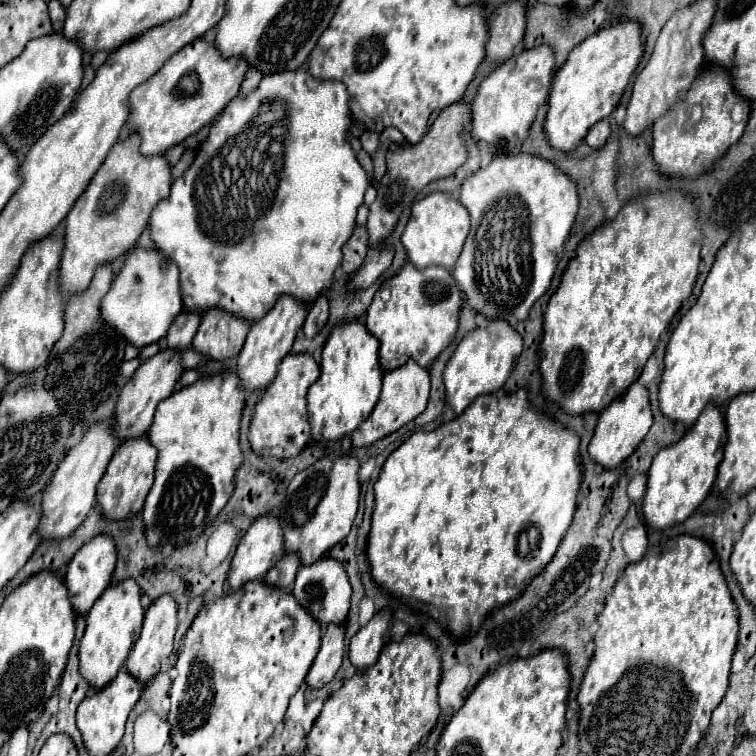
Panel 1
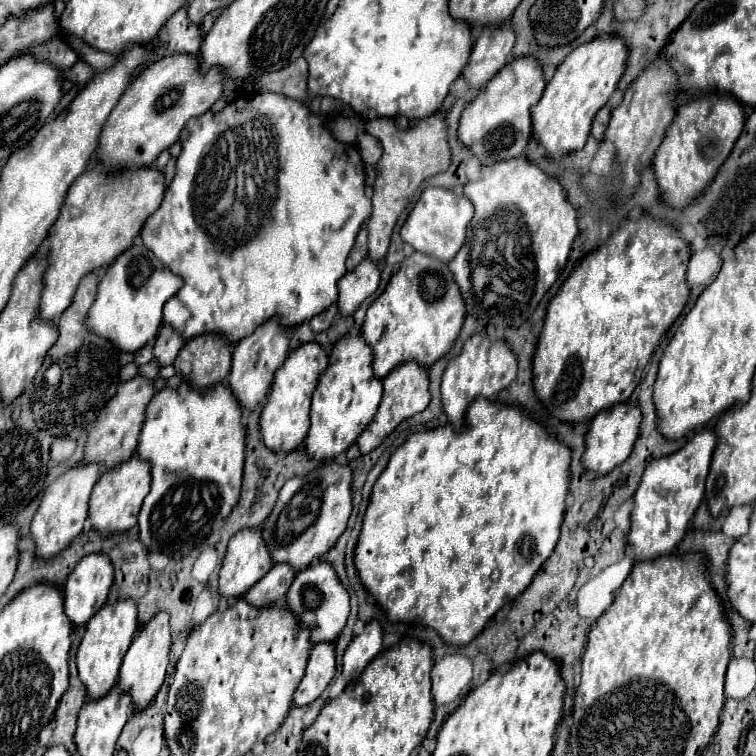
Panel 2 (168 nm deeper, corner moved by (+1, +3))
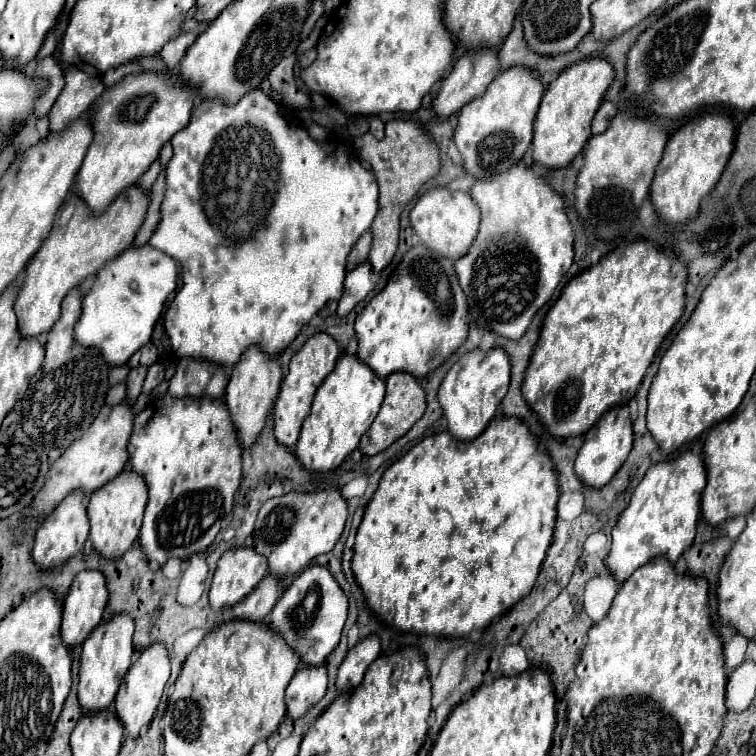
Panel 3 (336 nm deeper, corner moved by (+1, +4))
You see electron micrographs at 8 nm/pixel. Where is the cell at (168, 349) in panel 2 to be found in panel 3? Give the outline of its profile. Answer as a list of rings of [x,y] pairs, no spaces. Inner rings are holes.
[[[153,364],[149,366],[149,372],[147,372],[147,378],[145,378],[145,384],[143,384],[143,394],[149,394],[165,376],[165,370],[161,364]]]

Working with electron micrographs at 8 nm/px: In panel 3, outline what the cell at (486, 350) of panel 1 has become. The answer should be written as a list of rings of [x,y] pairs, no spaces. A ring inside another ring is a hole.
[[[493,348],[489,352],[473,350],[465,354],[457,364],[453,364],[443,384],[439,386],[439,394],[437,394],[451,436],[455,436],[457,440],[473,440],[487,428],[487,424],[495,416],[497,406],[507,394],[509,372],[511,372],[511,364],[503,348]]]

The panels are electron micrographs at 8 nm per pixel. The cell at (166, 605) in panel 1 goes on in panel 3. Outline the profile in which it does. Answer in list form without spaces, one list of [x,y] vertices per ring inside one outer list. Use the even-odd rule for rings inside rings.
[[[153,644],[145,650],[141,650],[137,662],[129,668],[125,682],[119,688],[117,698],[115,698],[115,712],[119,716],[119,722],[127,730],[129,738],[137,738],[139,732],[151,724],[167,678],[169,678],[169,652],[167,652],[167,648],[163,644]]]

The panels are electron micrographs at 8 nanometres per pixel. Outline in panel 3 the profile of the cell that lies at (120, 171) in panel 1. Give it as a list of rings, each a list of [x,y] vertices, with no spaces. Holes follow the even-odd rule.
[[[131,186],[121,192],[101,216],[93,216],[87,204],[75,194],[61,206],[53,230],[27,264],[25,280],[17,294],[15,312],[23,338],[37,338],[43,332],[49,332],[59,320],[59,306],[67,292],[79,286],[87,276],[97,274],[107,260],[113,260],[133,244],[133,238],[145,220],[147,204],[147,194],[139,186]]]

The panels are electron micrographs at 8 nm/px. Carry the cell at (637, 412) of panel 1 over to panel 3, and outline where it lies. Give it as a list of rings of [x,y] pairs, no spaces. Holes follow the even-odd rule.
[[[619,406],[607,412],[607,416],[603,414],[597,424],[585,434],[585,442],[577,454],[575,460],[575,474],[577,478],[593,488],[603,488],[613,476],[615,472],[621,468],[621,464],[625,462],[625,458],[631,452],[631,442],[633,442],[633,428],[629,422],[629,408],[627,406]]]

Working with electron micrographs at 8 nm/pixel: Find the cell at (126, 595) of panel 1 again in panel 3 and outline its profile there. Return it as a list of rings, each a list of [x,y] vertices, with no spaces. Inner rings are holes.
[[[119,614],[113,616],[109,622],[101,622],[83,642],[79,686],[77,686],[77,696],[79,704],[83,704],[83,712],[101,712],[103,708],[109,708],[109,704],[115,700],[115,694],[123,684],[123,678],[133,660],[131,636],[133,636],[133,618],[127,614]]]

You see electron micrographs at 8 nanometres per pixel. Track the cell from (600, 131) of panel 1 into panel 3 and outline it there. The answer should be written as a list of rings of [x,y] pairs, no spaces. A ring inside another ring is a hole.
[[[603,100],[603,104],[599,106],[599,110],[597,110],[595,118],[593,118],[593,124],[591,124],[593,134],[601,134],[609,126],[609,122],[615,118],[615,114],[617,114],[615,104],[609,102],[609,100]]]

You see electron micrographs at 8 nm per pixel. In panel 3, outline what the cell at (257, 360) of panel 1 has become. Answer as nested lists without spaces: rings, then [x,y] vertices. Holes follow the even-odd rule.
[[[251,346],[249,350],[245,350],[239,364],[233,366],[231,380],[229,380],[227,394],[225,394],[225,404],[231,412],[235,430],[239,432],[241,448],[251,448],[251,444],[255,444],[261,430],[265,428],[265,422],[277,400],[281,380],[283,380],[283,370],[277,362],[277,356],[267,356],[257,346]]]

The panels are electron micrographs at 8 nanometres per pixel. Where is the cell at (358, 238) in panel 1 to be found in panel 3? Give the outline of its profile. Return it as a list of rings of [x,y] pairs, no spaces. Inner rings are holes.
[[[367,230],[367,232],[355,242],[355,246],[351,248],[351,252],[349,252],[349,256],[347,256],[347,270],[353,270],[355,266],[363,264],[363,262],[367,260],[367,256],[369,256],[369,250],[371,250],[371,232]]]

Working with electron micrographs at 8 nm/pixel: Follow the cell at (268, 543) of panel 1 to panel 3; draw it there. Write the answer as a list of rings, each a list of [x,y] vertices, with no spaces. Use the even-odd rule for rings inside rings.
[[[253,548],[227,550],[213,574],[209,602],[213,610],[233,608],[267,576],[267,558],[257,554]]]

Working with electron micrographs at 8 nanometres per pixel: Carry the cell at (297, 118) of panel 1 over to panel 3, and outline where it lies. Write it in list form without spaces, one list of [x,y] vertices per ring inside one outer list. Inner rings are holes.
[[[261,90],[247,92],[237,104],[223,104],[221,100],[199,100],[193,106],[189,124],[179,130],[173,140],[173,158],[165,170],[167,174],[167,186],[165,186],[165,198],[161,202],[161,220],[153,230],[153,236],[149,244],[165,254],[169,254],[173,260],[177,260],[183,268],[183,286],[177,290],[175,298],[169,304],[169,310],[165,314],[165,332],[171,342],[171,350],[175,352],[175,358],[195,358],[195,360],[207,360],[221,366],[235,366],[239,362],[239,356],[251,346],[259,344],[263,352],[269,356],[281,354],[301,332],[301,328],[329,302],[341,298],[341,288],[345,280],[345,262],[347,252],[357,242],[357,238],[371,228],[371,222],[377,214],[377,180],[375,176],[359,164],[359,160],[353,154],[353,148],[333,142],[319,142],[313,140],[305,128],[297,128],[295,120],[291,120],[289,110],[281,104],[275,104],[269,100]]]

